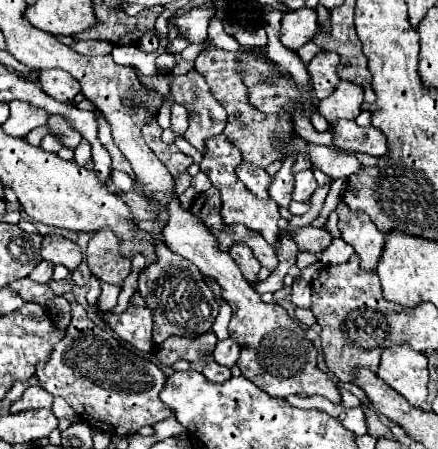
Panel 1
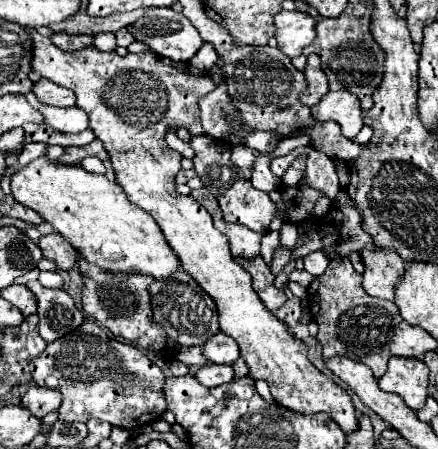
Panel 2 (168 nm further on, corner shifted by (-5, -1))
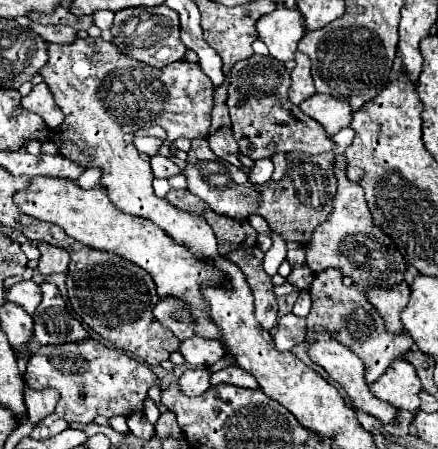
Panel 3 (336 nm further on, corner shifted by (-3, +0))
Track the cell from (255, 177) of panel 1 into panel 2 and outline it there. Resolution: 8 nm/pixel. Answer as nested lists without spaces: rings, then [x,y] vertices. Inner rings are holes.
[[[234,147],[232,149],[232,163],[236,167],[240,167],[244,177],[248,177],[248,179],[250,179],[252,169],[254,169],[254,159],[258,159],[258,157],[260,157],[260,153],[250,149],[250,147]]]

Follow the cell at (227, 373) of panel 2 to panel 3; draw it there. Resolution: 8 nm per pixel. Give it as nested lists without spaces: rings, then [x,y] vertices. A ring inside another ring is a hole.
[[[190,368],[180,376],[178,388],[186,396],[200,396],[210,388],[210,372],[206,368]]]

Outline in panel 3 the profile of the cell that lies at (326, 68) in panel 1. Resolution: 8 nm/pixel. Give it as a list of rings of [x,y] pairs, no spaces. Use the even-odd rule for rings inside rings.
[[[296,52],[294,62],[296,62],[296,66],[290,72],[292,86],[288,90],[288,98],[290,98],[292,104],[300,104],[308,96],[312,96],[316,90],[314,90],[314,82],[312,82],[312,76],[310,76],[310,58],[302,52]]]

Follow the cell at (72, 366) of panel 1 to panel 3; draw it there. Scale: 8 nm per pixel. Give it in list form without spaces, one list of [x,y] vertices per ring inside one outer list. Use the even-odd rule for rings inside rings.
[[[94,338],[62,346],[40,346],[30,356],[22,378],[32,390],[58,390],[62,398],[56,406],[56,414],[66,422],[82,424],[92,422],[96,416],[128,416],[132,410],[142,410],[142,402],[148,396],[148,388],[152,384],[160,384],[160,380],[146,364]]]

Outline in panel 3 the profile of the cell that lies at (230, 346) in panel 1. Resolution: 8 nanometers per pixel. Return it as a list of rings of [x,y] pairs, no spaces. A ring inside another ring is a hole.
[[[200,336],[180,342],[178,352],[184,356],[184,360],[190,366],[210,366],[226,354],[218,340],[204,340]]]

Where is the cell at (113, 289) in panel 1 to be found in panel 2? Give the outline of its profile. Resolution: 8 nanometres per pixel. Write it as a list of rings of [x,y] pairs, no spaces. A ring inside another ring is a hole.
[[[40,157],[12,175],[12,197],[34,209],[46,223],[84,257],[108,271],[144,273],[154,279],[170,277],[180,265],[166,243],[158,223],[124,197],[124,189],[106,175],[90,173],[80,165],[66,165],[58,159]]]

